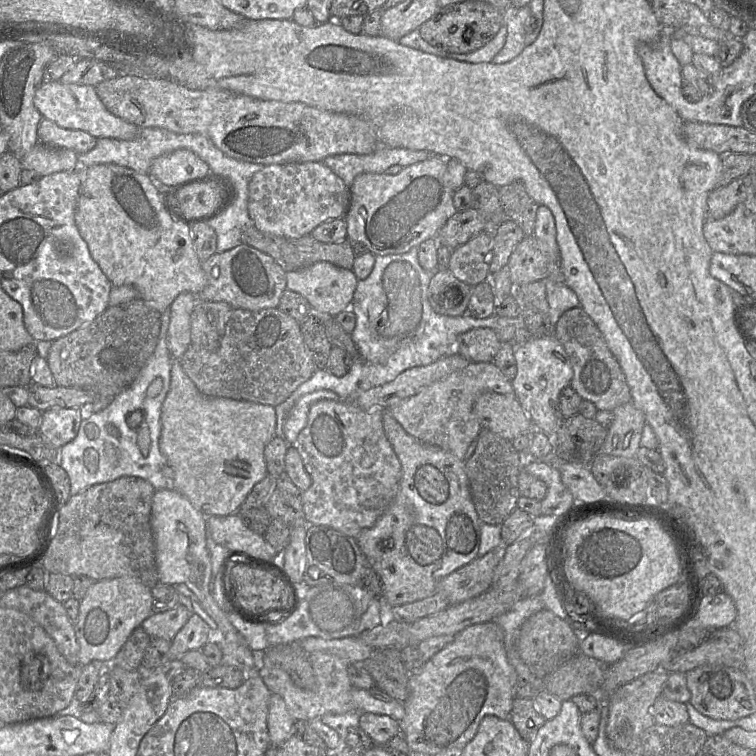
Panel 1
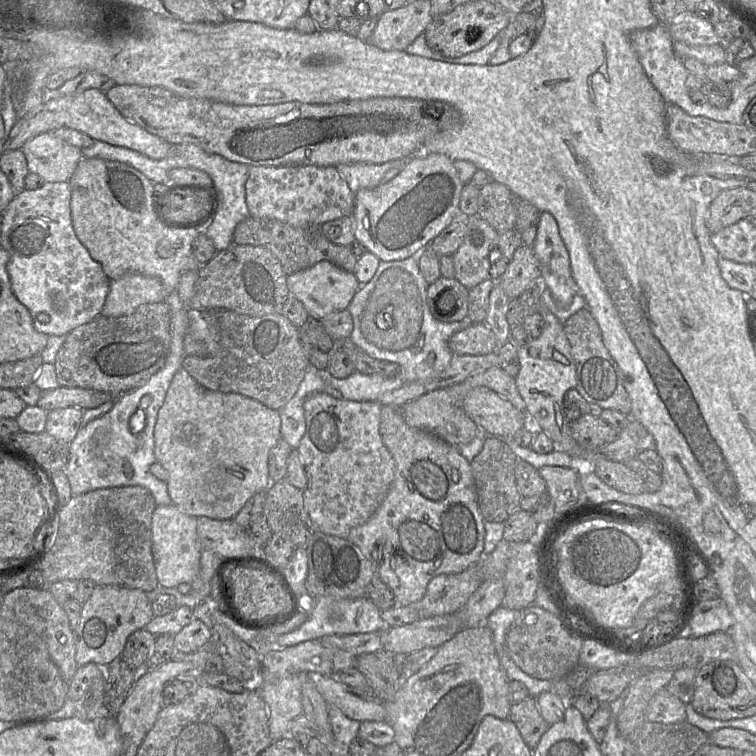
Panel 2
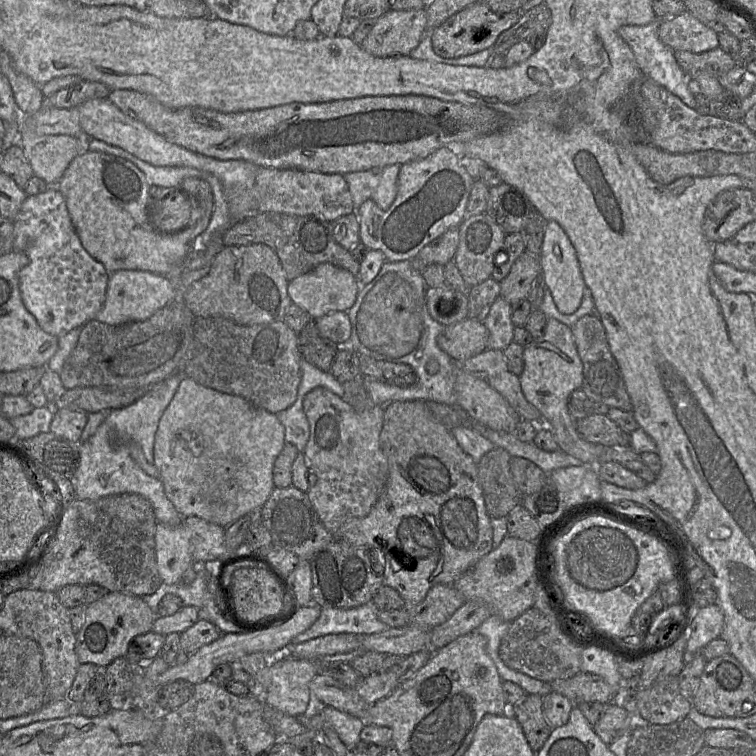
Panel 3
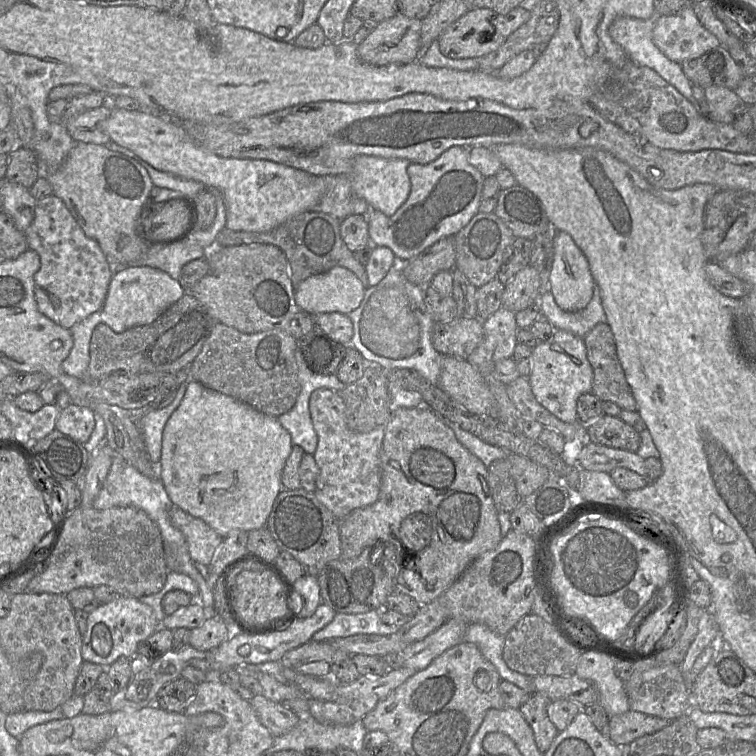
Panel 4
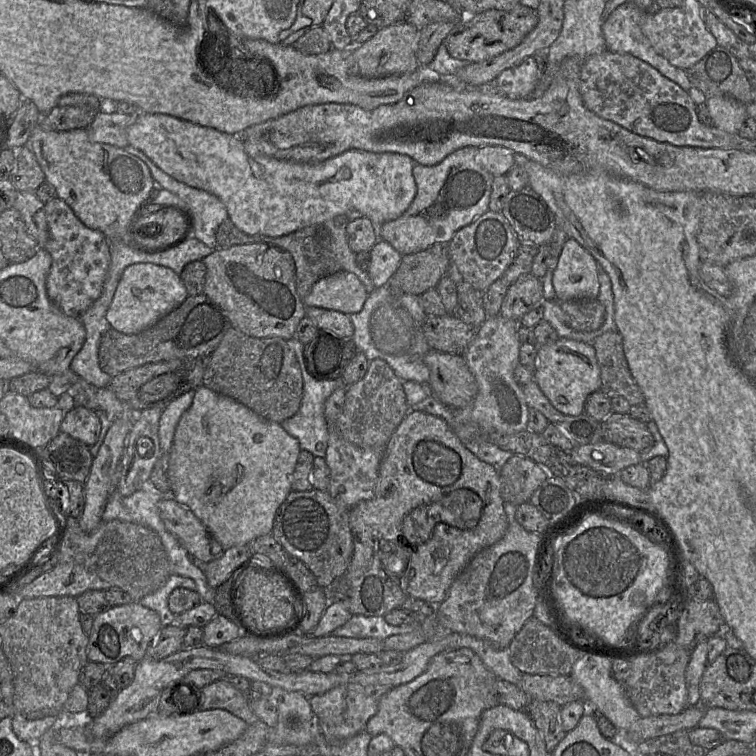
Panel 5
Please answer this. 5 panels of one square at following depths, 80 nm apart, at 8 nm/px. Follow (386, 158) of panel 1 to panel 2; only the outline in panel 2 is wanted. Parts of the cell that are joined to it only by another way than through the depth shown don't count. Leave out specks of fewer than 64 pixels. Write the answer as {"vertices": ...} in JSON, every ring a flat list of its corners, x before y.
{"vertices":[[406,159,390,160,381,164,353,163,339,164,336,166,339,174,347,182,353,194,360,189,375,188,382,183,384,174,391,168,400,171,405,165]]}

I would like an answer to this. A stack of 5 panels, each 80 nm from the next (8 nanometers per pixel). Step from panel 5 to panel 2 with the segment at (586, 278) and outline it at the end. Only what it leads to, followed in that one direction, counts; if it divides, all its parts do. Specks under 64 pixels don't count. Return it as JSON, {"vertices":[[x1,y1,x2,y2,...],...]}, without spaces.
{"vertices":[[549,212,540,214,533,249,541,263,542,286,550,289,560,306,569,306,579,289,572,276,569,253,557,221]]}

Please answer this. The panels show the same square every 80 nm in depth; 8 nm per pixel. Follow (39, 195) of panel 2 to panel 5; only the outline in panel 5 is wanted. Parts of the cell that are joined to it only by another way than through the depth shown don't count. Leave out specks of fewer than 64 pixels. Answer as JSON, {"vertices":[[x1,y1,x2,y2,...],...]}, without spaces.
{"vertices":[[57,197,46,202,44,210,49,237,43,248,52,259,46,279,47,296,65,315,79,317,101,295,110,264,108,240,100,231,86,227]]}

